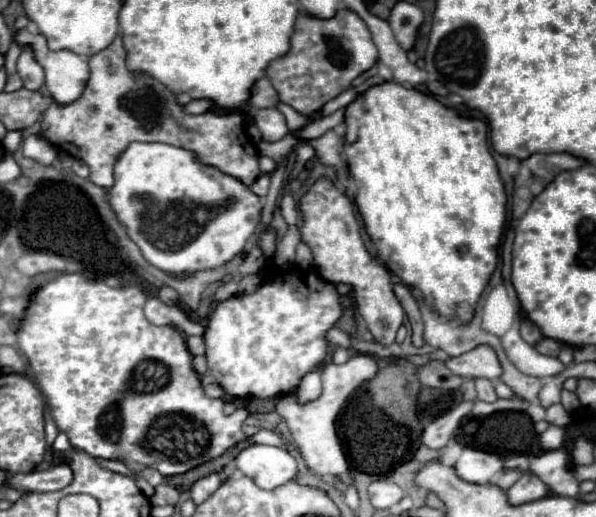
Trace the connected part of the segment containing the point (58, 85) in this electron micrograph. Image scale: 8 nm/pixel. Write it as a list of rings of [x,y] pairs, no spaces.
[[[19,30],[17,40],[21,46],[29,44],[35,50],[35,58],[45,70],[45,86],[55,104],[69,106],[81,98],[89,80],[89,64],[85,56],[69,50],[53,52],[47,48],[41,34],[31,34],[27,30]]]

